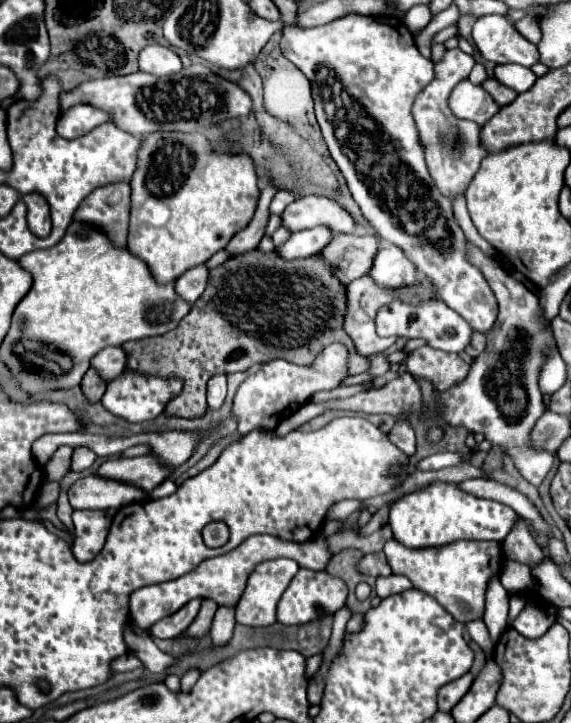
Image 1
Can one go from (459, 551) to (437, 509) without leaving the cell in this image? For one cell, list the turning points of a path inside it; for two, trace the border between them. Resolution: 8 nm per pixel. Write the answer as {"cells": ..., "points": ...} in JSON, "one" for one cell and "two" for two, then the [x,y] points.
{"cells":"two","points":[[393,539],[402,543],[402,546],[412,550],[441,548],[460,540],[494,541],[502,544]]}

